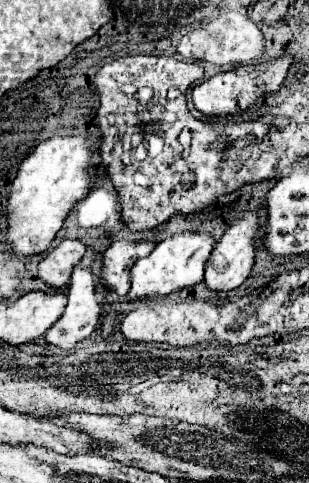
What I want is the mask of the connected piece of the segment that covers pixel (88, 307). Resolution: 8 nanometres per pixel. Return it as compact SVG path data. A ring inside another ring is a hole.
M76 266L76 270L72 272L72 278L70 278L66 310L60 316L60 320L44 334L44 338L46 338L46 342L50 342L50 344L54 344L58 348L70 350L70 348L74 348L76 342L88 338L94 332L98 320L100 320L100 302L96 298L96 282L94 282L92 268L80 268L80 266Z

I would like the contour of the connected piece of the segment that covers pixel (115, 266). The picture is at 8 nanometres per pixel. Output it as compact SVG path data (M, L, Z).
M120 240L114 242L106 252L104 252L104 266L102 266L102 278L106 288L112 288L120 296L126 296L130 290L130 268L136 262L136 258L146 256L152 252L156 244L150 240L142 242L130 242L130 240Z

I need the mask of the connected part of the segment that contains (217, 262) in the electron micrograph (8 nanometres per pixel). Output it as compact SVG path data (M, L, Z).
M244 210L230 222L222 240L216 244L206 262L204 280L210 290L234 290L250 276L250 270L254 266L256 246L260 242L258 236L260 236L260 218L256 210Z

